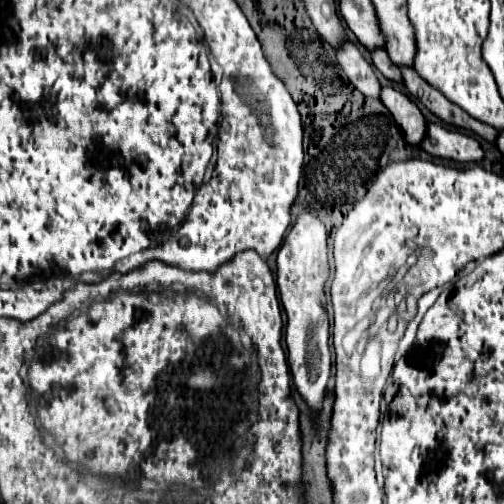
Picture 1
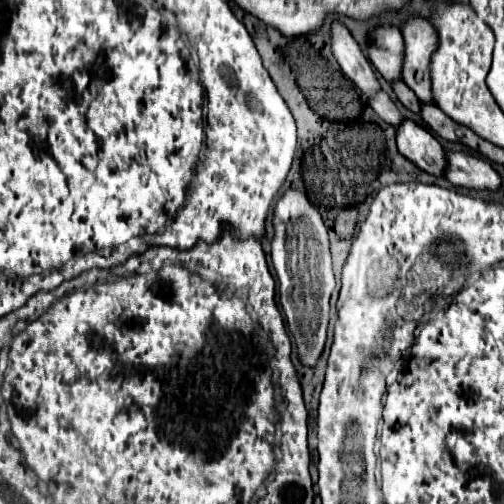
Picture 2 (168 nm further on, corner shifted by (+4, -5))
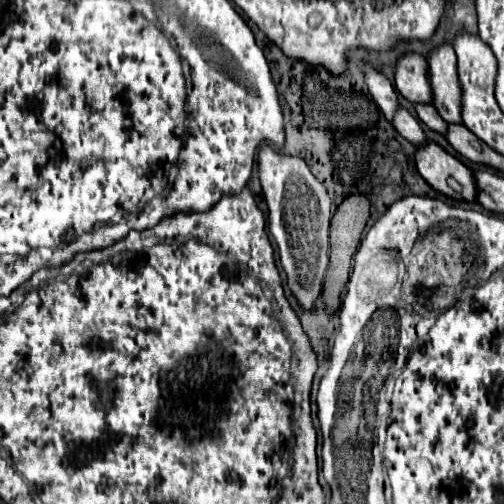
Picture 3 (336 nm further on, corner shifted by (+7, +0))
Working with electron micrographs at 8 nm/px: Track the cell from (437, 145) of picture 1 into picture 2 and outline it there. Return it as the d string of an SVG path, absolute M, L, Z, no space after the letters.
M447 152L449 168L445 178L467 190L489 190L497 192L501 188L501 176L493 170L487 160L463 154L463 152Z

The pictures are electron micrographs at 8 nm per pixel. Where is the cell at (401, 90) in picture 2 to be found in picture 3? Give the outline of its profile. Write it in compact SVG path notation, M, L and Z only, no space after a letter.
M414 103L414 109L416 109L420 121L424 121L430 129L434 129L434 131L438 131L438 133L444 133L444 131L446 131L446 121L436 113L436 109L432 109L432 105Z

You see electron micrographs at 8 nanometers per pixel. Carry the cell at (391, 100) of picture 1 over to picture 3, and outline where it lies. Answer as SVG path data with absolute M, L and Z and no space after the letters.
M424 141L416 145L414 161L422 177L440 193L474 201L472 197L472 171L458 161L454 155L446 153L438 143Z

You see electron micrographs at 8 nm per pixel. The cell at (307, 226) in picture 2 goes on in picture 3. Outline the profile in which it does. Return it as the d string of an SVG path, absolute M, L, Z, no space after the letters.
M264 147L258 157L258 171L268 205L270 233L278 245L288 289L296 297L298 305L310 311L322 293L328 269L328 225L332 219L332 201L324 185L310 173L304 159L288 157L272 147Z

